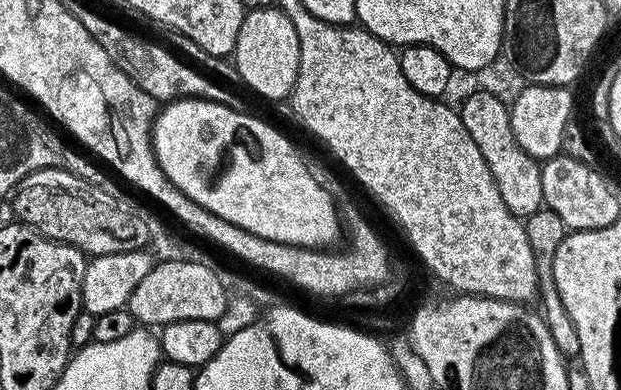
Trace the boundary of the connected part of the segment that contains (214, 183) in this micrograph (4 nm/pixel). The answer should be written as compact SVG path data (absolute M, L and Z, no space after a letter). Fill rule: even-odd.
M199 97L170 101L158 112L153 123L153 156L167 179L187 199L199 203L219 219L251 231L275 243L298 245L308 249L333 247L343 237L343 217L337 213L333 197L313 178L313 173L301 162L293 145L273 125L241 109L232 109Z

